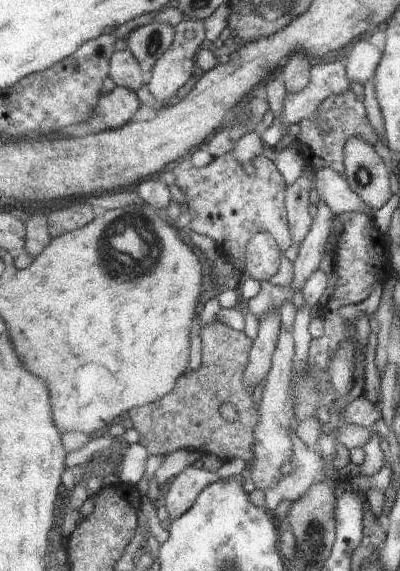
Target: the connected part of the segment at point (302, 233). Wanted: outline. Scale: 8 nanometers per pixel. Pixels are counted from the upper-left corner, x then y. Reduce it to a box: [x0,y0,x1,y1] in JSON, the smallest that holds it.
[284,176,312,245]

